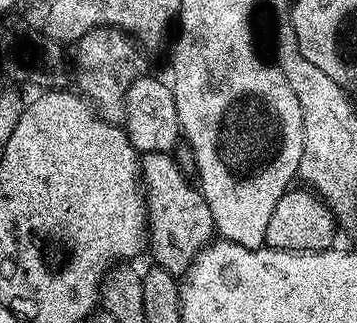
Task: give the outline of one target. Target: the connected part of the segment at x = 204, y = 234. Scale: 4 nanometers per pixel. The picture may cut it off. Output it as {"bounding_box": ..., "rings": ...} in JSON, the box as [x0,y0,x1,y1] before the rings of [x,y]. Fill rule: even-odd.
{"bounding_box":[141,152,216,277],"rings":[[[144,152],[141,156],[141,183],[147,202],[149,253],[158,267],[182,277],[201,249],[212,243],[216,235],[215,219],[203,193],[187,181],[188,173],[179,167],[171,152]]]}

